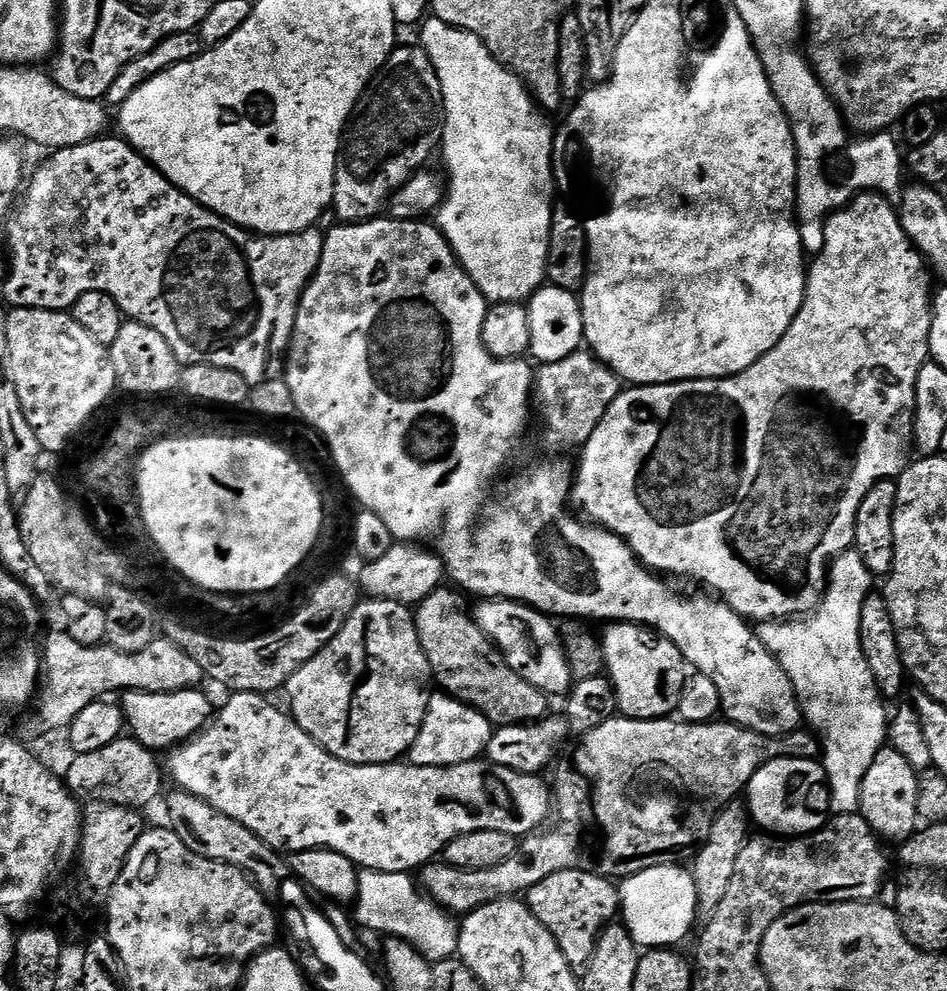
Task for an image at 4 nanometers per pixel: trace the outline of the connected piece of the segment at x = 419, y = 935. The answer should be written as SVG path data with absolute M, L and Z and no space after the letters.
M364 870L359 873L359 877L354 920L361 929L369 928L372 932L385 932L388 938L414 942L416 949L430 962L450 960L457 955L460 938L457 917L425 895L409 873Z

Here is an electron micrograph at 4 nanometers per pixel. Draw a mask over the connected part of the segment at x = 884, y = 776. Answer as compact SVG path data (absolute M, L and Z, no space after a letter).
M891 746L881 748L870 770L866 770L866 778L862 778L858 814L875 830L881 841L888 843L889 840L893 846L903 844L918 831L921 823L918 814L918 773Z

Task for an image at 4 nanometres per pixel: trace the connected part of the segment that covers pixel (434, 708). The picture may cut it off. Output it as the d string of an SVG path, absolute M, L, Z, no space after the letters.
M436 690L428 698L428 709L422 722L422 730L418 730L418 738L414 738L414 746L408 752L407 759L418 766L435 768L479 760L487 753L493 731L494 726L484 713L462 703L461 700L456 700L443 690Z

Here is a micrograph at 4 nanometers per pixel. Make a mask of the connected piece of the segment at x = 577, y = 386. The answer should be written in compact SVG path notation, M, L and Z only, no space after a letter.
M581 350L562 362L540 364L534 372L534 412L544 423L544 444L554 451L582 446L622 391L622 381L597 356Z

